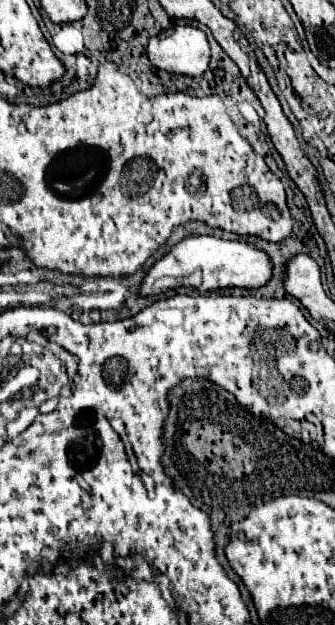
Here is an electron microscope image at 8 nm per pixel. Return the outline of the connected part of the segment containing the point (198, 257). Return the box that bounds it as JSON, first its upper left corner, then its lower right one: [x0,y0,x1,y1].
[142,237,272,295]

